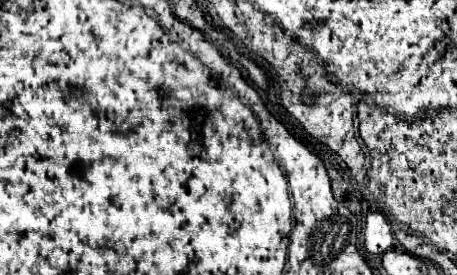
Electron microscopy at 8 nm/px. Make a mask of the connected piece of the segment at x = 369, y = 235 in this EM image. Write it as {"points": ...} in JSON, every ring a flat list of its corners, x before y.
{"points":[[372,213,366,217,366,229,364,229,364,245,368,253,382,255,392,247,394,235,390,231,388,221,382,217,382,213]]}

